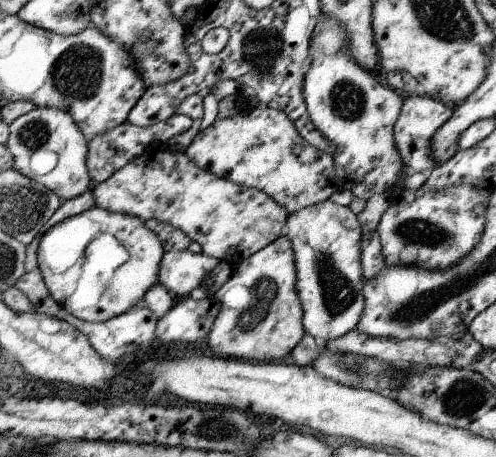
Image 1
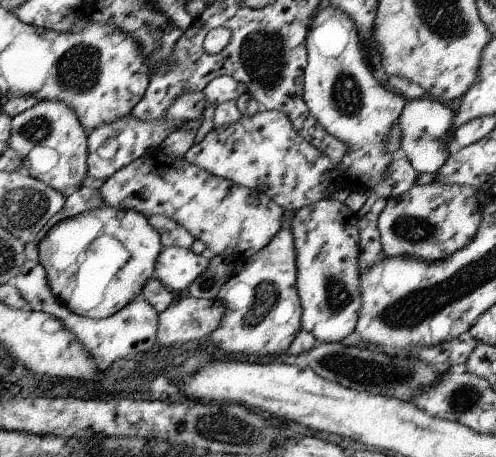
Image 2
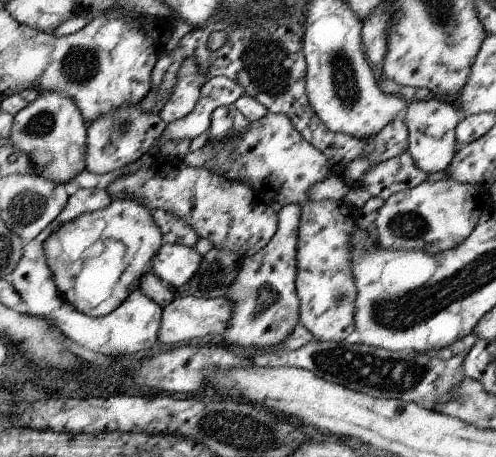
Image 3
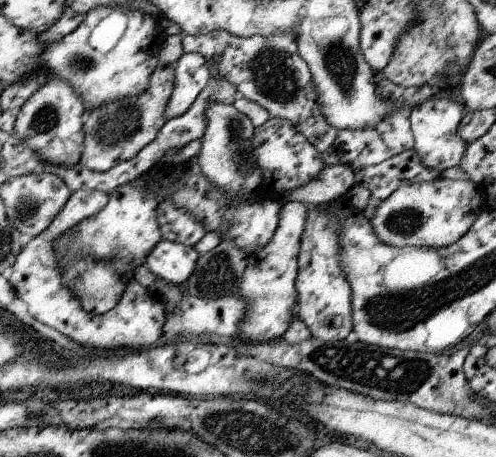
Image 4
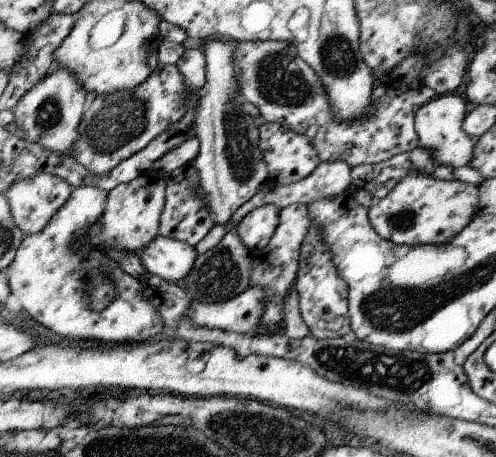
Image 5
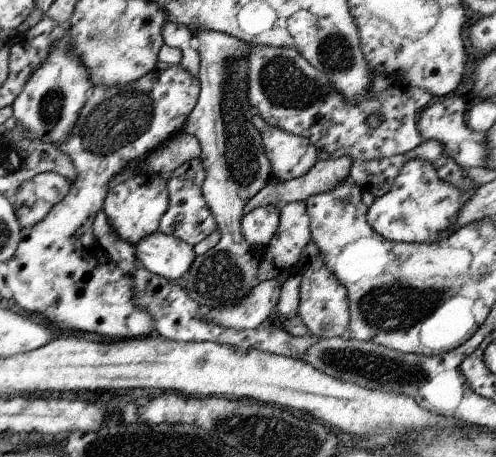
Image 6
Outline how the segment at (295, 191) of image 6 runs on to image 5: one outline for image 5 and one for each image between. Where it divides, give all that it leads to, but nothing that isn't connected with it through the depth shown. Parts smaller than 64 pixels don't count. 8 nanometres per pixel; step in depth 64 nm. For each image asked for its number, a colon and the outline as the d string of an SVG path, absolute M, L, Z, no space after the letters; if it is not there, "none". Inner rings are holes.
5: M321 162L321 164L313 170L313 174L309 174L305 180L295 182L295 184L289 184L289 186L277 186L277 188L273 188L273 186L267 184L267 186L263 186L253 198L249 198L249 202L245 202L239 210L235 210L235 214L231 216L233 220L229 220L229 222L223 224L223 226L213 226L213 228L207 232L207 236L195 246L195 252L197 252L197 256L201 256L201 254L205 254L207 250L215 248L215 246L223 240L223 236L231 232L233 222L239 222L245 214L253 212L253 210L259 208L259 206L275 204L279 210L285 208L285 206L291 206L291 204L303 204L303 206L309 206L309 204L319 202L319 200L339 196L339 194L343 194L345 190L349 190L349 186L351 186L351 166L349 166L347 162L333 162L333 164L329 164L329 162Z

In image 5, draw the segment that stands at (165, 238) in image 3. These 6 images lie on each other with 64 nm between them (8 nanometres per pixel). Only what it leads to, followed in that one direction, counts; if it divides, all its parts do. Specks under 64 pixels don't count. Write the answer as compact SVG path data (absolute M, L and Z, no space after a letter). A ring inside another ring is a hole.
M193 162L179 166L177 170L173 170L165 182L165 206L161 210L159 216L159 236L163 238L173 238L179 242L185 242L187 246L197 246L207 232L215 226L209 210L205 208L203 200L195 198L195 188L199 182L199 174L197 168L193 166Z

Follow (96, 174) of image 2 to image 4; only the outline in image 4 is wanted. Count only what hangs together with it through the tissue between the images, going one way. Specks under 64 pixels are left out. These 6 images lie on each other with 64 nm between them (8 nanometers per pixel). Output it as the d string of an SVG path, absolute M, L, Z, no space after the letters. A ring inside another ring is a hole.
M159 64L151 74L149 88L141 96L121 100L121 102L111 102L111 104L99 106L93 112L87 112L83 122L85 140L83 140L83 152L81 152L79 164L93 172L107 172L115 168L119 162L129 162L131 158L139 154L139 150L151 144L155 136L159 134L159 130L163 128L163 124L167 122L165 108L175 86L173 72L175 72L173 66Z

